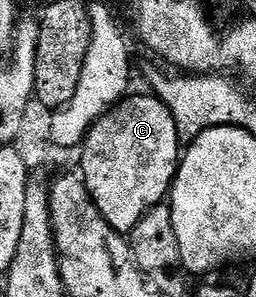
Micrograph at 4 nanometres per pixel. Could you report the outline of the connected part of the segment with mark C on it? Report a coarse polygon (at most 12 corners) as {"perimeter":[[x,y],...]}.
{"perimeter":[[129,94],[88,128],[79,170],[121,233],[169,198],[170,109]]}

